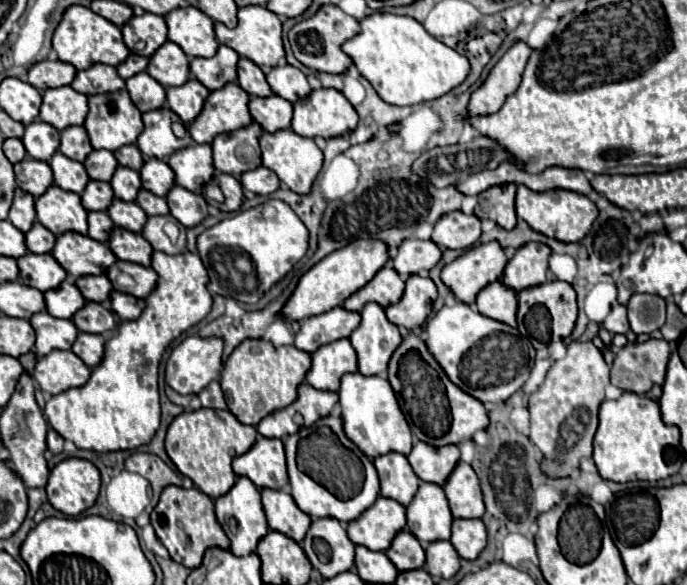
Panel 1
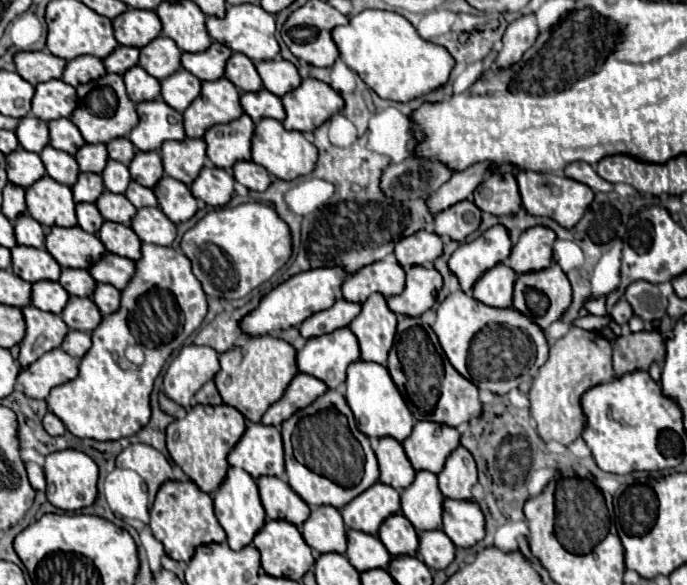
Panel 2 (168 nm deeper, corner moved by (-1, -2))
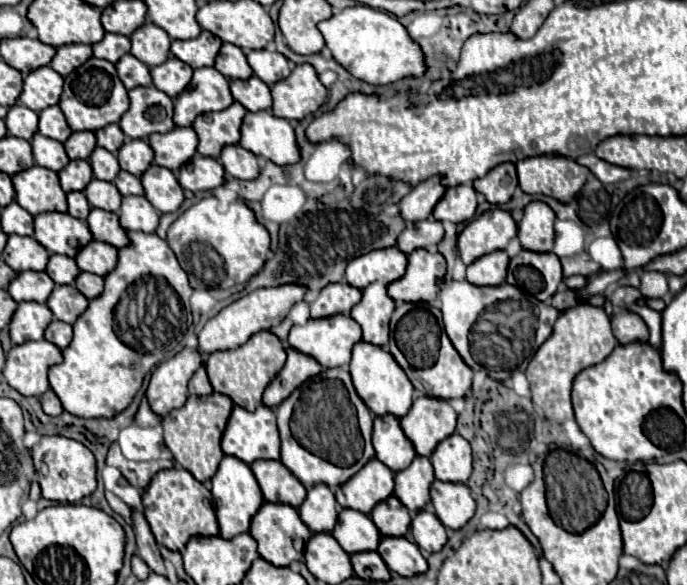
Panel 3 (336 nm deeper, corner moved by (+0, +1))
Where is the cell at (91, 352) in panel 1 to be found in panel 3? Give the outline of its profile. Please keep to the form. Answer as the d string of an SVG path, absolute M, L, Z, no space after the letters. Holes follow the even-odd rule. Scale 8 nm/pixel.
M53 320L53 322L45 328L45 340L53 342L53 344L59 346L61 350L63 350L65 346L69 346L71 336L73 336L73 328L71 328L71 324L61 322L61 320Z

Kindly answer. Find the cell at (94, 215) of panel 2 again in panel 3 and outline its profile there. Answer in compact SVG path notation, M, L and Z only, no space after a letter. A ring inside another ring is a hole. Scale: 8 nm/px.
M77 190L69 192L67 194L67 206L69 206L67 212L71 216L79 218L79 220L85 220L87 214L89 214L89 202L87 202L87 198L85 198L83 192L77 192Z

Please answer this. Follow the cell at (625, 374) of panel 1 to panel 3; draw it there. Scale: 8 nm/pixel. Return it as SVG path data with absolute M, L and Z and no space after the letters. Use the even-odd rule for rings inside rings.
M623 308L617 314L611 316L611 328L613 336L617 338L619 344L629 344L629 342L645 342L649 338L647 324L637 316L635 312Z

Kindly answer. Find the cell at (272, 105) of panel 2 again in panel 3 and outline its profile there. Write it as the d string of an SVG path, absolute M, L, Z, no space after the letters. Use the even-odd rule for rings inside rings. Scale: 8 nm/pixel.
M251 76L247 80L231 80L229 84L233 98L243 104L249 112L259 112L259 110L269 110L273 100L269 86L261 82L257 76Z

